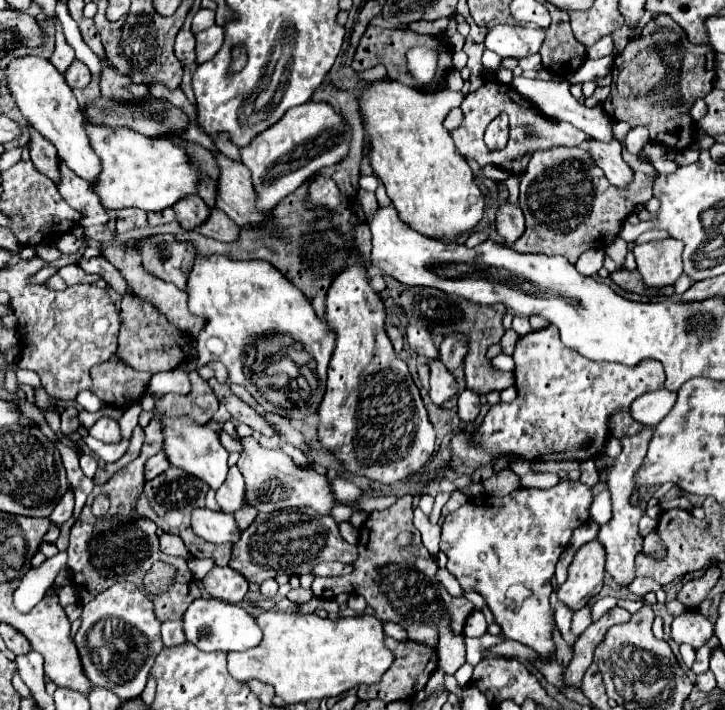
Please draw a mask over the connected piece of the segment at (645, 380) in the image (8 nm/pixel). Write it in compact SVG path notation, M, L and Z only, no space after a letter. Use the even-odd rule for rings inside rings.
M557 326L519 338L513 360L517 398L511 404L491 406L475 436L457 434L451 442L451 456L461 458L465 466L493 464L503 454L525 460L595 458L609 438L611 412L629 410L635 398L661 390L665 382L659 362L641 362L641 366L629 368L583 358L573 348L563 346Z

